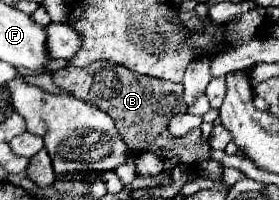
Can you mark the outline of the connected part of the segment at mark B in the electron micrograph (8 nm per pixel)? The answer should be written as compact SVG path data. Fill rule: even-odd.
M115 65L115 69L77 69L77 67L65 67L53 73L55 85L65 89L67 93L73 93L75 97L89 101L91 105L99 107L101 111L109 113L115 119L115 127L125 141L127 149L133 155L141 155L143 151L151 151L161 159L171 159L175 155L181 157L183 165L195 165L209 159L209 143L203 143L201 131L193 129L185 133L183 137L173 137L169 133L169 119L175 113L185 113L187 103L183 101L183 85L173 81L163 81L147 75L133 73L121 65Z

